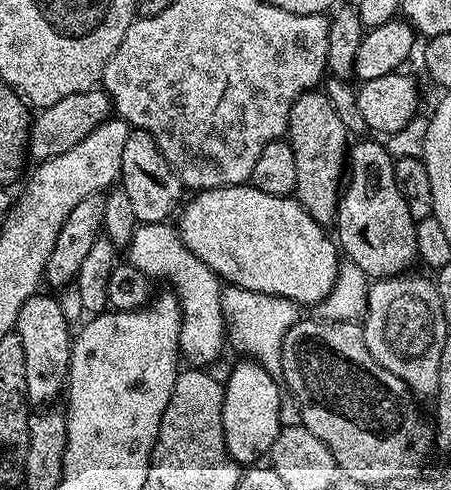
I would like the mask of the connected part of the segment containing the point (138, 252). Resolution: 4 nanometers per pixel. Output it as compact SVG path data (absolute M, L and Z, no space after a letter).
M167 221L139 223L133 233L130 245L125 248L125 259L137 269L141 269L141 273L145 273L152 280L158 281L162 275L168 275L175 282L174 290L177 292L183 308L183 331L179 334L179 350L182 358L186 362L188 359L191 362L188 364L191 365L207 365L203 363L213 362L222 353L223 342L226 344L229 339L227 324L223 322L223 306L221 305L224 284L219 276L213 273L213 269L209 269L209 265L205 265L205 261L201 261L201 257L197 257L183 244L183 238L180 237L178 230Z

